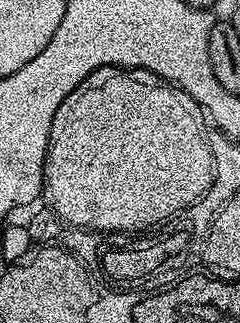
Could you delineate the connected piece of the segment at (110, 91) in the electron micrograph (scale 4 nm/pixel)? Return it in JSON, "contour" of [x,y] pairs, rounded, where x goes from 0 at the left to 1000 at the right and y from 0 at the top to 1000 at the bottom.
{"contour":[[[413,211],[392,217],[392,229],[363,235],[267,307],[258,328],[242,328],[242,353],[225,353],[229,396],[217,399],[213,480],[200,486],[196,520],[196,591],[200,607],[263,659],[283,681],[317,684],[321,693],[383,693],[388,703],[433,706],[550,706],[592,693],[633,690],[638,681],[667,681],[667,669],[696,669],[704,656],[738,638],[775,632],[775,576],[750,576],[750,526],[783,514],[817,520],[817,477],[867,471],[867,446],[850,446],[850,384],[858,381],[854,337],[838,334],[792,291],[763,285],[725,260],[704,260],[696,248],[671,248],[638,223],[608,220],[604,211]]]}

